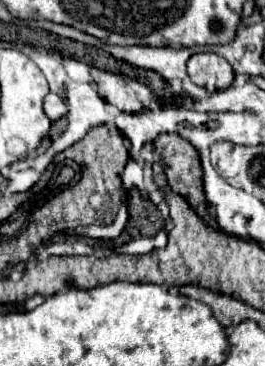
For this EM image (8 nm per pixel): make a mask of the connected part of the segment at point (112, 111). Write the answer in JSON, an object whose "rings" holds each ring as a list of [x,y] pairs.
{"rings":[[[73,82],[73,84],[67,84],[67,86],[65,86],[65,92],[63,92],[63,98],[65,98],[65,102],[67,102],[67,106],[69,106],[69,114],[67,114],[69,126],[67,126],[67,130],[65,130],[57,140],[53,140],[53,144],[49,146],[49,150],[47,150],[43,156],[31,154],[31,156],[25,158],[23,162],[19,162],[19,168],[33,168],[33,170],[37,168],[39,172],[43,172],[43,170],[47,168],[47,164],[55,158],[55,154],[59,154],[59,152],[67,150],[69,146],[73,146],[75,142],[79,142],[91,128],[101,126],[101,124],[111,126],[117,115],[120,114],[120,111],[115,106],[109,105],[108,102],[97,94],[97,90],[93,88],[93,84],[75,84],[75,82]]]}

